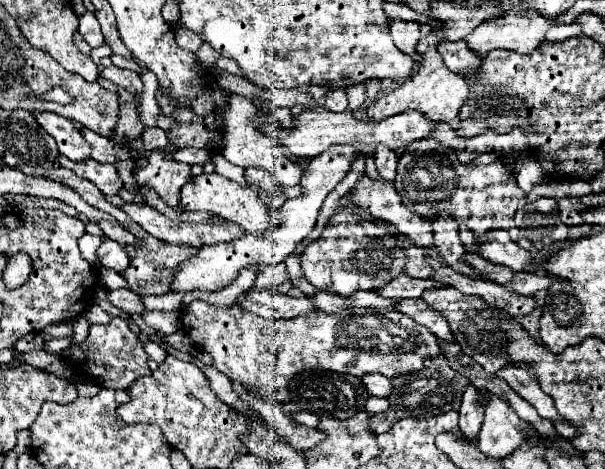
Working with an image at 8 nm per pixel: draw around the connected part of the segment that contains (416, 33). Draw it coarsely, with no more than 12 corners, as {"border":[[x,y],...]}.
{"border":[[390,18],[394,44],[420,60],[420,24]]}

